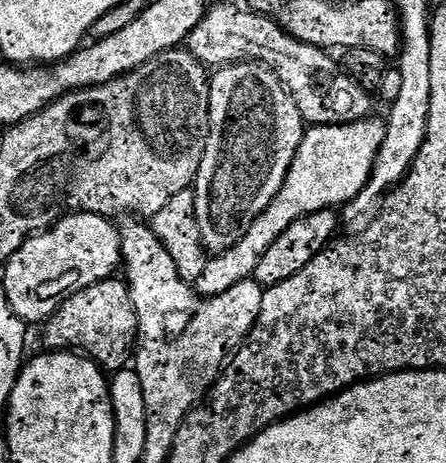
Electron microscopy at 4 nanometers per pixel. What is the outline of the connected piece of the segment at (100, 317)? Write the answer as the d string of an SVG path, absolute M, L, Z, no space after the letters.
M124 278L104 279L75 293L43 324L50 352L84 353L98 367L116 373L130 362L137 342L137 314Z

